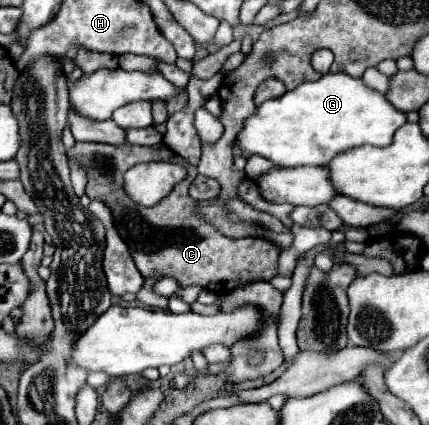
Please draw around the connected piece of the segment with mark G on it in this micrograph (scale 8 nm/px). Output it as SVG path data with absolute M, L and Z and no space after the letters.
M325 74L315 82L303 82L299 88L285 92L279 98L267 100L257 106L257 110L245 118L235 146L243 156L263 156L271 160L275 166L325 166L329 160L347 148L355 148L361 144L371 146L387 146L393 140L393 132L405 124L405 114L395 110L383 94L367 88L359 78L351 78L349 74Z

